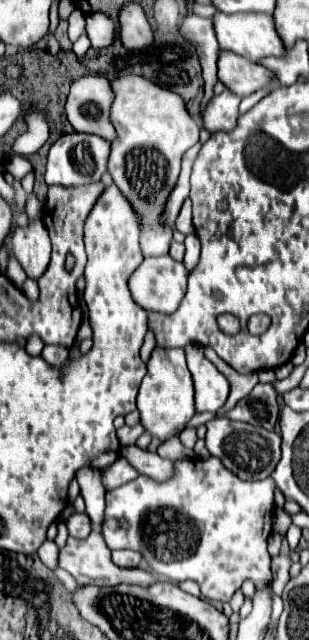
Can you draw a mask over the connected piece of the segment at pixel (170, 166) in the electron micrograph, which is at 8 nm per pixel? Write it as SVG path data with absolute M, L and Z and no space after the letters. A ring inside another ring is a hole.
M125 75L111 81L115 101L111 107L111 121L117 129L117 141L111 143L109 173L115 185L125 193L135 211L143 219L141 249L143 255L167 255L173 233L159 223L161 209L177 183L183 153L199 141L199 125L185 109L185 101L177 93L155 85L139 75ZM159 155L165 161L159 161Z

